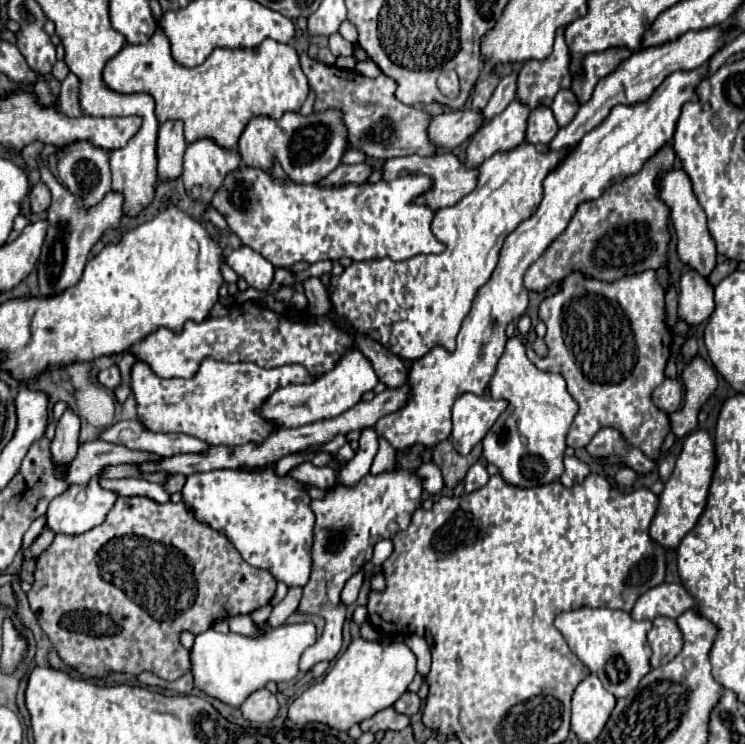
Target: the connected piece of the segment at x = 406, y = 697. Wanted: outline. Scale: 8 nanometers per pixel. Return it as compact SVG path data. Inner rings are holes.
M405 691L397 701L395 701L395 705L393 705L393 709L397 711L397 713L403 713L403 715L415 715L417 711L419 711L419 707L421 707L421 699L417 697L417 693L411 693L411 691Z

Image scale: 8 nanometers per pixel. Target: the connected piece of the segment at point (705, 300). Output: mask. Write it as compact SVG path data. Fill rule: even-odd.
M689 269L681 277L681 293L677 309L679 317L683 317L683 321L687 321L691 327L697 327L699 323L707 321L715 309L713 287L695 269Z

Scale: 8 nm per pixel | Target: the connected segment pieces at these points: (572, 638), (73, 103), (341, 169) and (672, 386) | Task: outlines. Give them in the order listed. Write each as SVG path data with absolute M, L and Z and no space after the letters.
M581 607L557 615L555 627L563 633L571 651L589 667L591 673L601 679L603 687L615 697L625 697L631 693L631 689L635 689L641 677L651 669L651 649L647 645L647 631L651 629L651 621L633 621L629 613L617 609Z
M69 73L67 79L61 83L61 95L59 95L59 107L67 115L81 115L81 101L79 101L79 85L77 75Z
M367 163L339 165L325 179L319 181L319 187L341 187L341 185L349 185L349 183L361 185L367 181L369 175L371 175L371 167Z
M665 379L651 395L653 403L667 415L675 413L681 407L681 383L677 379Z

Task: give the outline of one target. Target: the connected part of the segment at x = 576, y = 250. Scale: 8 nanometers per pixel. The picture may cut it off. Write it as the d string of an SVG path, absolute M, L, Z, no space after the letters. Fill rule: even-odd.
M661 149L645 167L625 181L609 187L599 199L579 205L567 229L527 269L525 287L541 293L571 271L591 273L595 279L615 281L627 273L657 269L669 251L669 209L659 199L659 177L673 167L673 149Z

